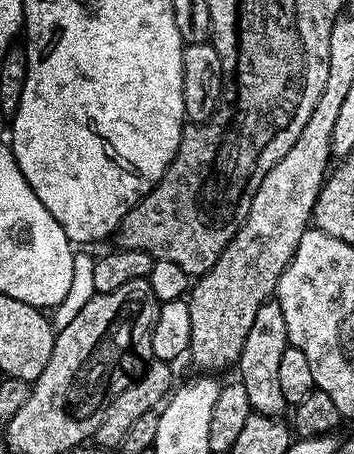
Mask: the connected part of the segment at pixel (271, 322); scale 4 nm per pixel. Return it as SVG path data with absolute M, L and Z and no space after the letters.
M268 301L257 309L257 317L253 317L253 326L249 329L249 337L245 337L245 345L241 345L241 353L237 364L237 381L245 385L245 394L249 396L249 405L256 415L282 416L289 405L281 393L279 380L279 364L287 341L285 313L281 313L281 305L277 301Z

